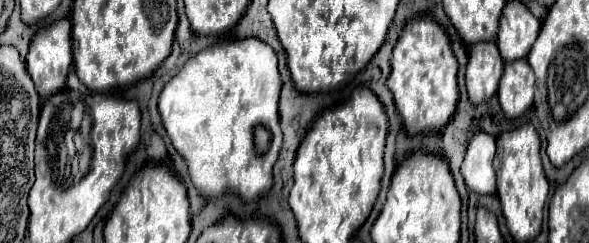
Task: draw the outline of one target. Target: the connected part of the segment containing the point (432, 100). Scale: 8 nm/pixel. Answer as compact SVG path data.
M415 17L403 27L401 39L397 39L391 55L391 75L387 85L409 133L441 129L453 117L459 99L457 59L451 51L447 33L431 17Z

